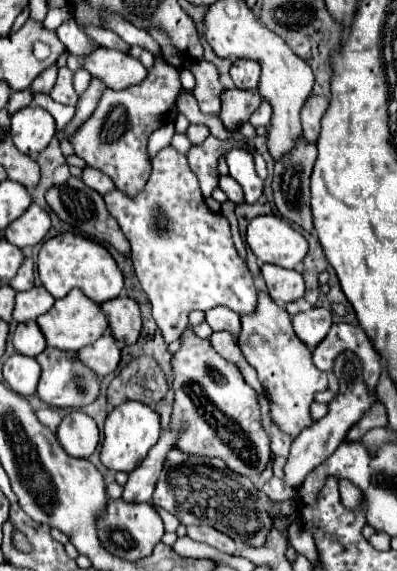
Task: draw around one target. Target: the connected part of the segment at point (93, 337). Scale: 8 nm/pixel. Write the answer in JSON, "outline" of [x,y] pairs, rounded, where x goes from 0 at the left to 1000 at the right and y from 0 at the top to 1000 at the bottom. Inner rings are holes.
{"outline":[[[196,504],[176,508],[166,522],[141,525],[136,536],[116,550],[106,550],[91,564],[121,606],[136,606],[146,613],[186,613],[186,616],[196,616],[207,606],[237,602],[272,578],[272,557],[257,546],[257,539],[242,529],[227,529],[227,522],[217,522]]]}

